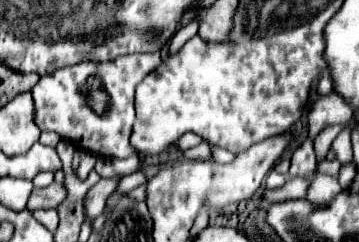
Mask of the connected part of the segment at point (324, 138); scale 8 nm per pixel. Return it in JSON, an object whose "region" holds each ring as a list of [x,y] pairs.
{"region":[[[327,126],[325,127],[314,140],[314,149],[316,152],[317,161],[327,156],[332,142],[337,135],[343,130],[342,126]]]}

